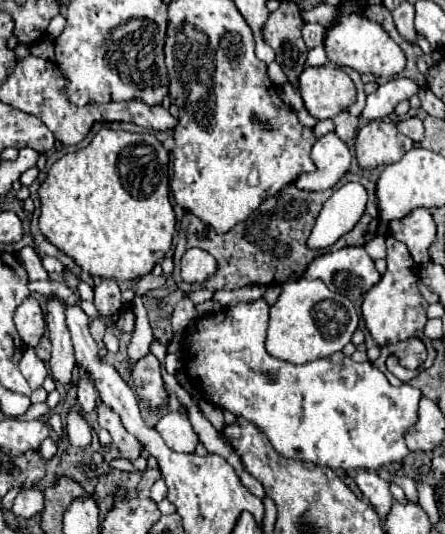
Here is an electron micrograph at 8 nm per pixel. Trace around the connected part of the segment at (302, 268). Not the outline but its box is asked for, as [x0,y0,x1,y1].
[173,173,379,295]

